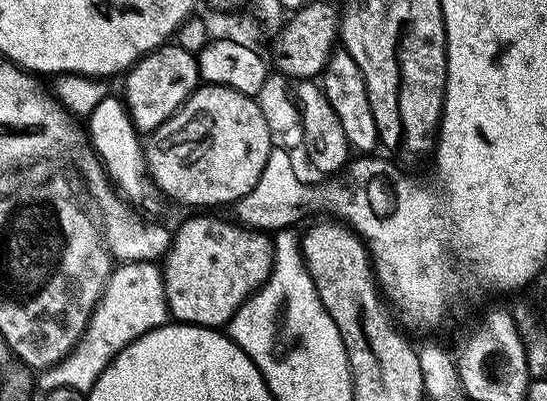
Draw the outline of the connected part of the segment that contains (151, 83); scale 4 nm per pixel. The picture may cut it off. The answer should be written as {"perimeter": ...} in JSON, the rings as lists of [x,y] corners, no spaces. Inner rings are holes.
{"perimeter":[[[169,43],[155,49],[126,74],[128,82],[124,85],[122,100],[141,134],[151,135],[159,131],[202,85],[197,54],[176,44]]]}

